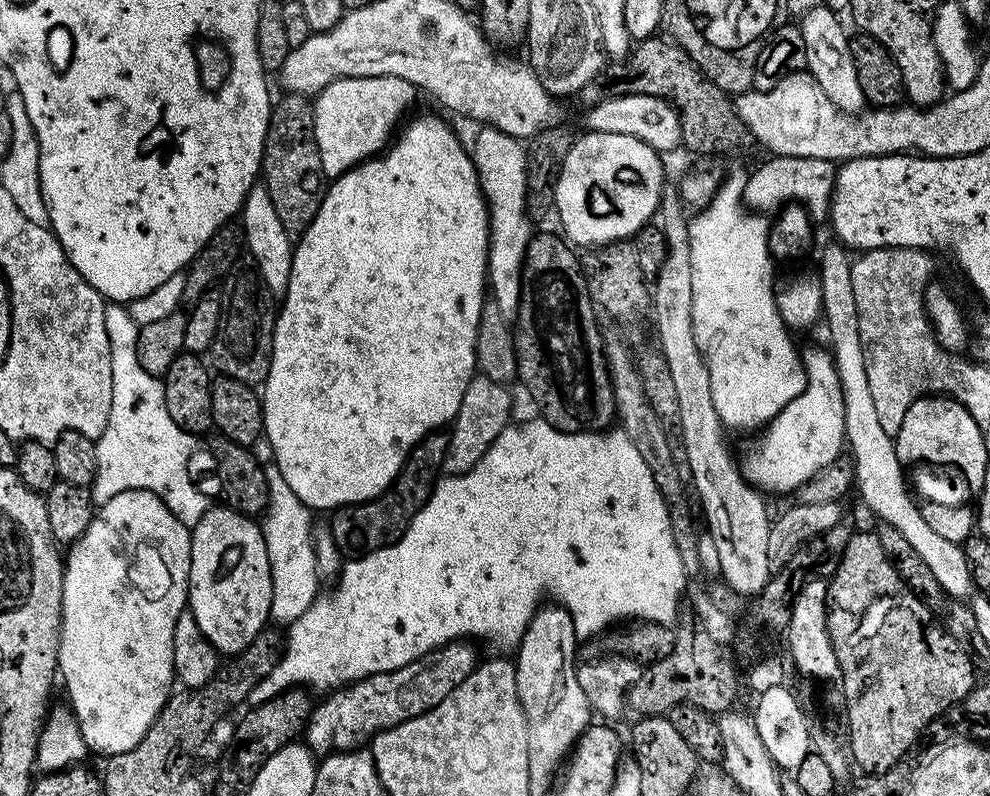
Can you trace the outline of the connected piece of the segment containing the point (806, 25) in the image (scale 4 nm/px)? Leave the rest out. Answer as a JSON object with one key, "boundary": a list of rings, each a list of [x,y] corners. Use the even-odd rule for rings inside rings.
{"boundary":[[[827,6],[811,8],[810,11],[799,17],[798,27],[802,34],[802,43],[806,46],[806,70],[816,79],[818,86],[822,86],[826,98],[830,98],[830,102],[834,102],[834,106],[838,106],[843,112],[859,114],[865,111],[866,101],[862,94],[862,86],[858,86],[858,70],[854,70],[850,36],[849,33],[844,33],[840,19],[841,17]]]}

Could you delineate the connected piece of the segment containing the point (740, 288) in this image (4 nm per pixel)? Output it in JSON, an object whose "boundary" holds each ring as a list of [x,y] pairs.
{"boundary":[[[732,172],[729,176],[723,177],[720,189],[716,196],[707,206],[699,209],[691,217],[688,225],[688,237],[690,238],[690,286],[692,287],[692,326],[694,328],[694,342],[698,344],[698,350],[706,364],[706,370],[710,374],[710,398],[714,398],[714,410],[718,410],[718,418],[725,426],[736,428],[757,428],[763,429],[783,410],[802,394],[808,385],[808,375],[804,369],[804,361],[801,353],[796,352],[792,345],[790,329],[782,322],[782,318],[776,309],[777,289],[772,288],[772,267],[774,261],[768,249],[769,221],[758,215],[755,211],[749,210],[744,203],[745,173]]]}

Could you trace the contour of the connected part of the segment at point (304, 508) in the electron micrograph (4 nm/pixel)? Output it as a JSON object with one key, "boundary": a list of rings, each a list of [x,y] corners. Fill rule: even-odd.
{"boundary":[[[268,462],[263,467],[268,479],[268,504],[262,513],[262,527],[272,575],[272,601],[268,615],[273,625],[287,626],[310,610],[321,591],[319,579],[322,576],[316,570],[314,512],[294,490],[290,490],[275,463]]]}

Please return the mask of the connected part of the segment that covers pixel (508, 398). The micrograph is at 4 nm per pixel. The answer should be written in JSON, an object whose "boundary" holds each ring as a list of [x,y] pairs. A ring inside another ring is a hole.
{"boundary":[[[481,374],[473,375],[464,385],[462,402],[456,405],[456,418],[451,421],[448,449],[444,459],[443,471],[450,476],[468,472],[490,450],[494,438],[508,427],[512,416],[512,396],[505,385],[491,381]]]}

